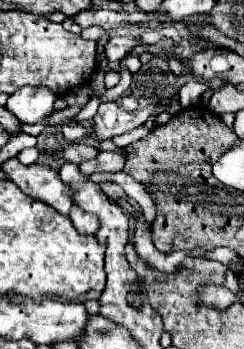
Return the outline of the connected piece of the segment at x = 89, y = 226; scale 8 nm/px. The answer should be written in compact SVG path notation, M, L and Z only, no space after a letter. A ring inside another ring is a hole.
M75 206L71 210L69 218L71 218L71 222L73 222L73 226L77 228L79 234L95 234L99 230L97 218L93 218L93 214L85 214L83 210L77 210Z

